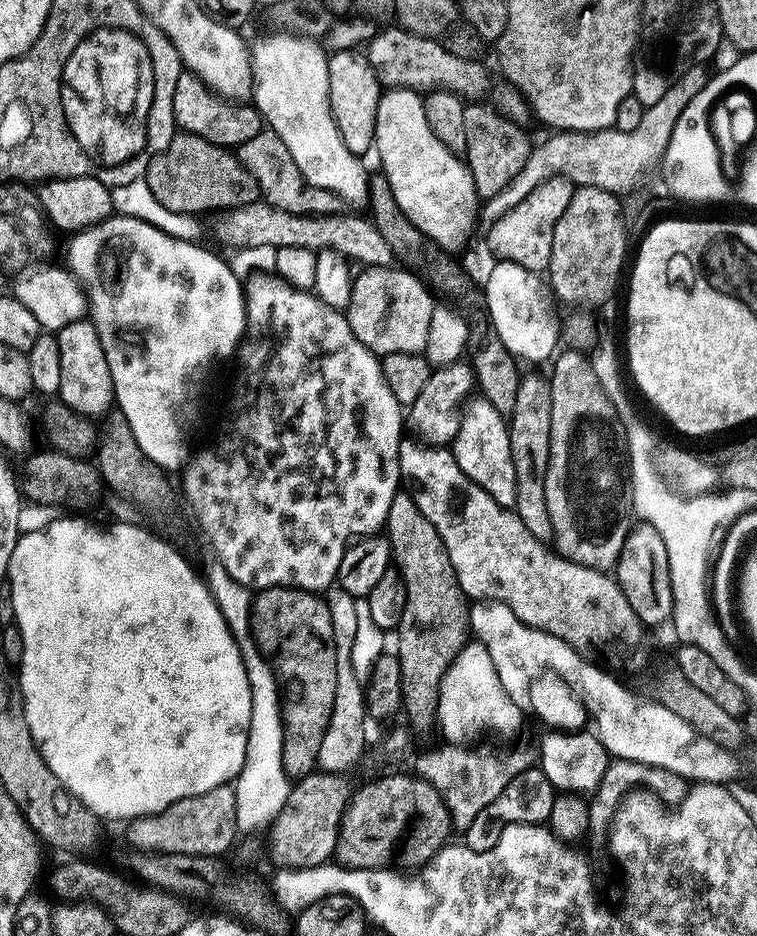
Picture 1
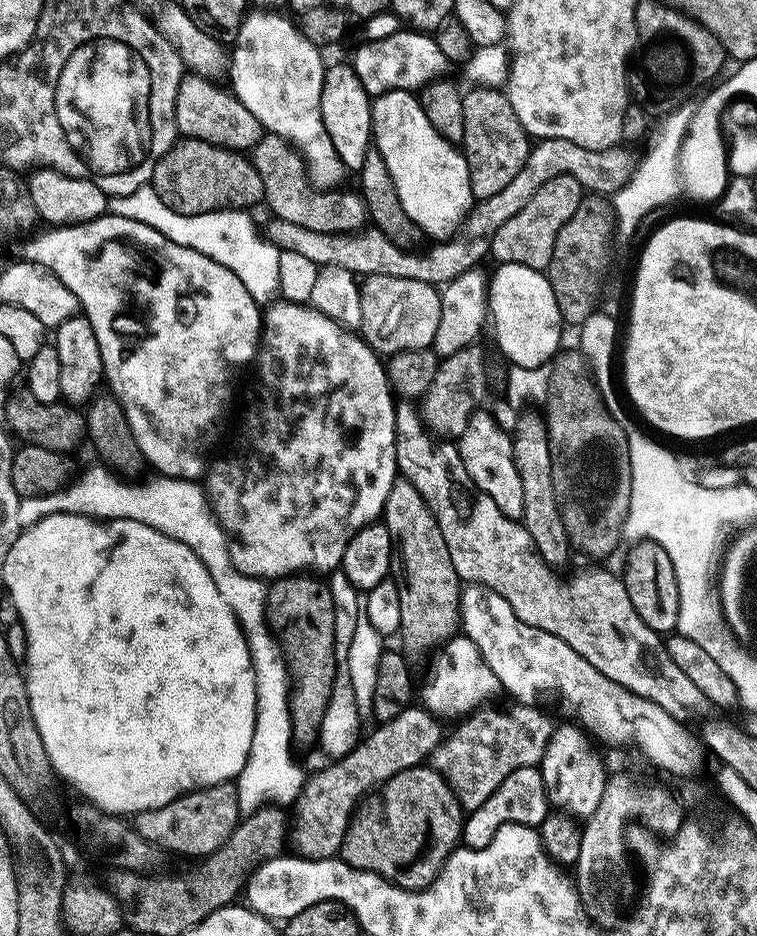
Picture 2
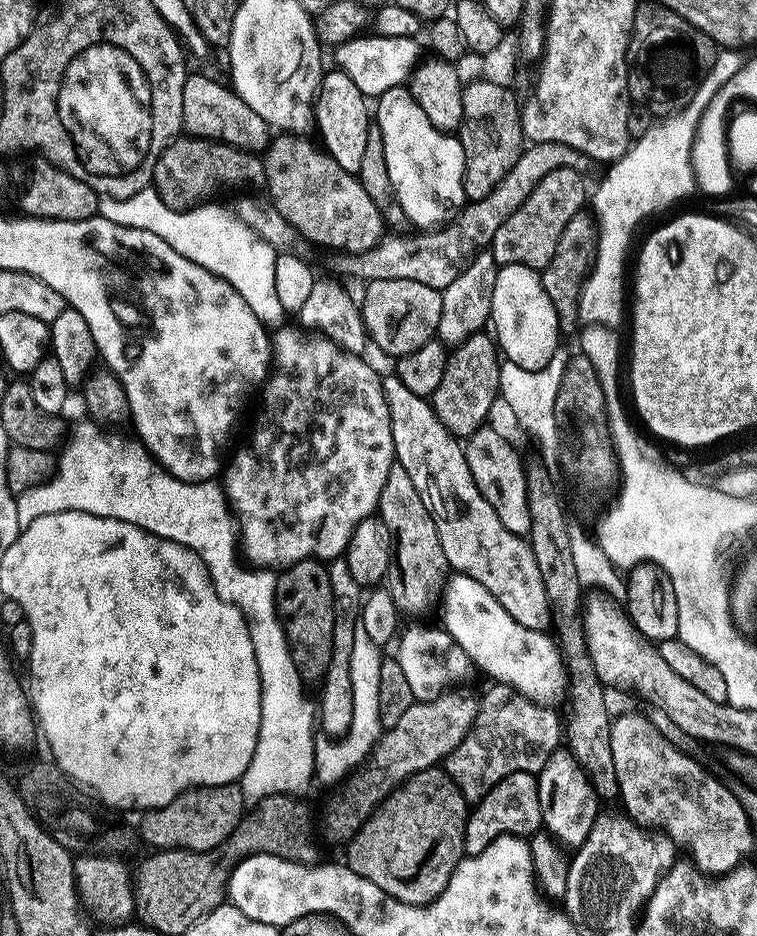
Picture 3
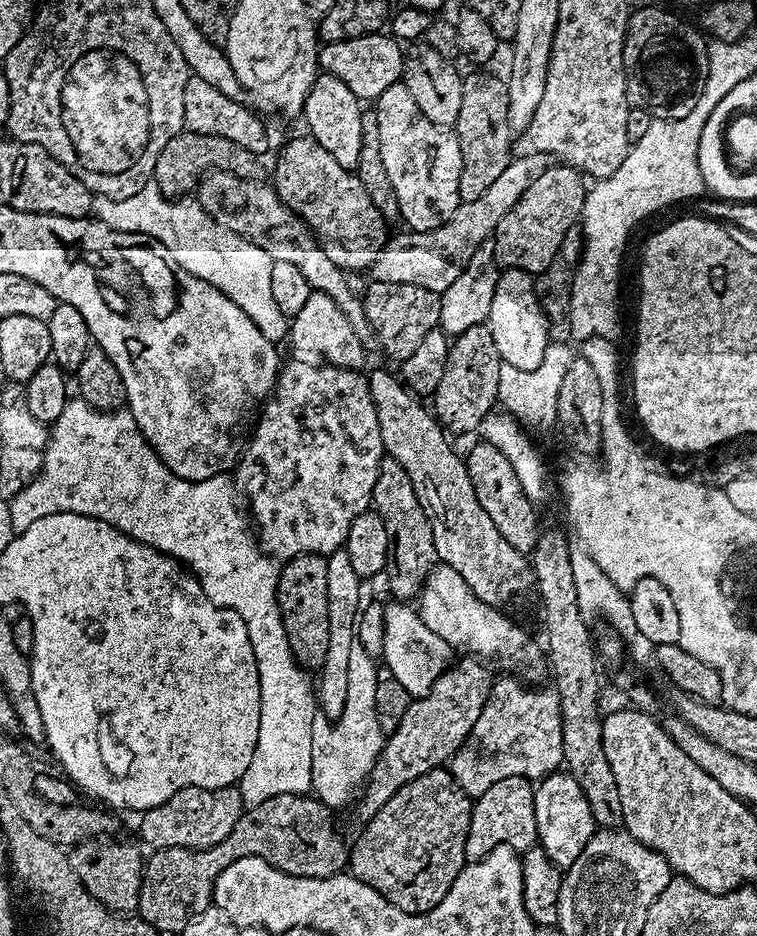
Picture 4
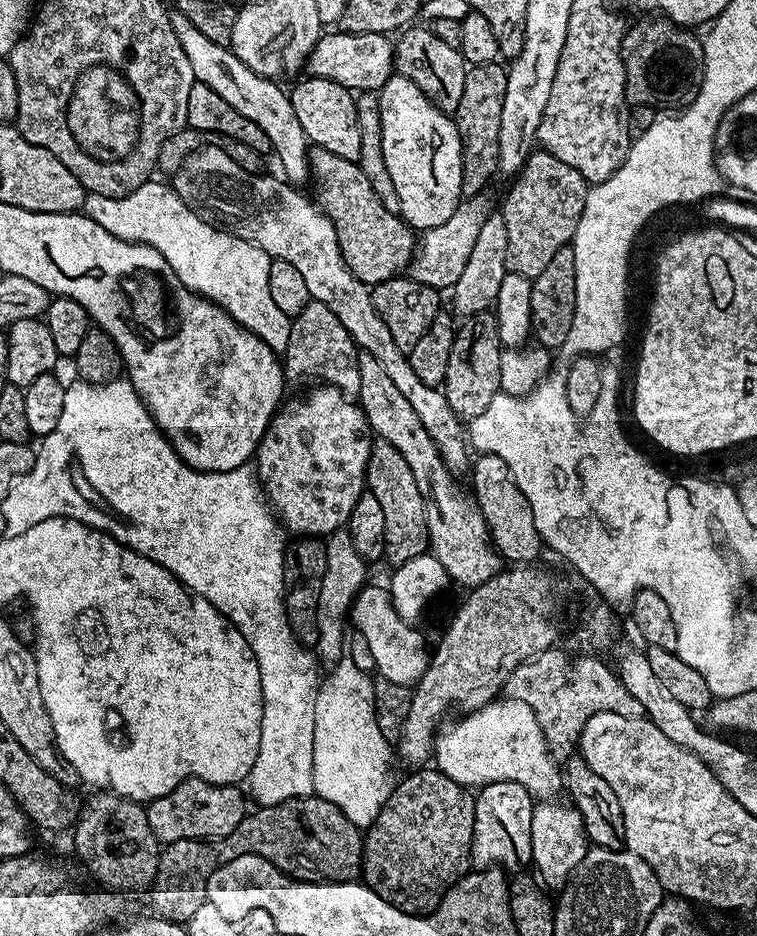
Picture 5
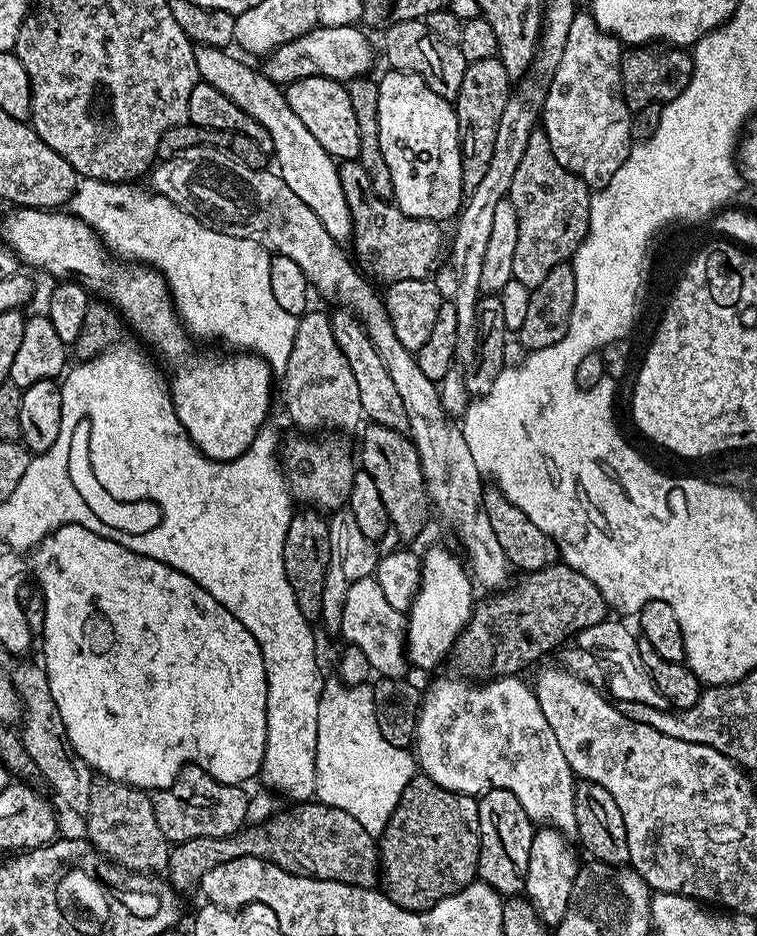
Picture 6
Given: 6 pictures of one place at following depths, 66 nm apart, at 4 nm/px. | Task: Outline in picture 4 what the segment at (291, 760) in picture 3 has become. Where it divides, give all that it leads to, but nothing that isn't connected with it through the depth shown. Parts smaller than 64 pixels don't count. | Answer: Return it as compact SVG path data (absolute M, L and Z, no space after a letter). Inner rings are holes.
M228 520L228 528L224 528L220 536L224 536L224 540L208 540L208 544L212 544L208 552L204 552L204 548L188 548L187 563L193 568L191 571L211 600L222 608L233 608L243 618L246 634L254 650L260 679L260 729L254 758L246 774L242 774L238 782L245 805L253 808L266 802L266 798L274 798L278 794L304 794L311 789L312 719L318 715L318 700L314 695L313 681L312 684L308 681L309 673L296 663L290 650L290 642L286 638L280 607L276 601L276 587L280 577L277 561L261 549L246 524L236 524L236 520Z

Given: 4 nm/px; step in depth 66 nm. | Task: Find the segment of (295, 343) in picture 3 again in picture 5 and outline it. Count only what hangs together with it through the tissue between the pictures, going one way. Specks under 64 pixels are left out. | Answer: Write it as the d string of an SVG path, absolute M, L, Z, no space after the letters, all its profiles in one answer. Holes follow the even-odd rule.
M309 388L312 389L305 396L281 403L268 424L266 434L256 447L254 471L262 485L263 495L289 533L296 532L292 534L297 537L327 538L347 525L354 510L354 502L358 502L358 498L366 490L374 433L369 428L368 418L359 403L353 397L346 396L341 388Z

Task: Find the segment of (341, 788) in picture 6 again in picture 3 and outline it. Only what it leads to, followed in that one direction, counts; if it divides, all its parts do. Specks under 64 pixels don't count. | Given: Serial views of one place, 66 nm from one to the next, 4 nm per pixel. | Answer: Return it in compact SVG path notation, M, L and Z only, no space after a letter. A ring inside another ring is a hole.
M358 626L354 630L354 650L350 650L350 682L352 683L352 714L341 744L320 744L314 748L314 776L317 781L332 783L340 776L345 777L375 747L382 733L380 715L378 714L378 670L382 659L381 645L370 640L364 628Z

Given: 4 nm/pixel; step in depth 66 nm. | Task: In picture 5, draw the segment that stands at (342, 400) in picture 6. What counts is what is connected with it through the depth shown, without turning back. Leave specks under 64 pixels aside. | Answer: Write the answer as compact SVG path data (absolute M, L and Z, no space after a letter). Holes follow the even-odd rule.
M309 299L308 305L292 320L292 329L288 345L282 353L282 363L284 365L284 379L289 385L300 384L303 380L312 380L308 382L323 382L325 385L341 388L346 396L355 397L360 391L358 382L358 366L360 365L360 356L356 343L352 341L352 335L338 322L334 310L330 306L324 306L322 302Z

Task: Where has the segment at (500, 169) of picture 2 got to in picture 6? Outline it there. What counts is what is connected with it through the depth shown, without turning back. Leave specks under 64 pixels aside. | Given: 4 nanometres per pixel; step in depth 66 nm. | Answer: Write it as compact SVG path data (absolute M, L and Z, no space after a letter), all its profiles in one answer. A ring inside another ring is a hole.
M496 56L469 64L466 74L462 74L462 86L456 95L454 107L459 122L462 186L465 193L471 194L482 183L488 170L494 153L500 117L512 93L510 84L512 78L506 74L506 68Z

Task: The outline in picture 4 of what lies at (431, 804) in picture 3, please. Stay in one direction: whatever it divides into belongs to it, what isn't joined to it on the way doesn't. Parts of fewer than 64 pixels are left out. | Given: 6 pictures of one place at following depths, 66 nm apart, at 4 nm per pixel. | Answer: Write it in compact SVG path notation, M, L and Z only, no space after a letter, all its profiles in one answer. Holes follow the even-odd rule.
M447 767L434 768L421 777L414 778L412 782L402 786L373 817L368 818L365 828L357 834L356 841L351 841L347 862L351 875L382 894L395 908L413 914L430 911L438 906L440 892L445 892L444 888L450 890L456 875L466 863L464 851L473 803L474 800L463 792L462 786L455 781ZM436 844L444 844L444 876L440 876L440 892L432 892L432 888L436 888L436 872L440 872L440 868L430 868L428 858L428 852L432 852Z

